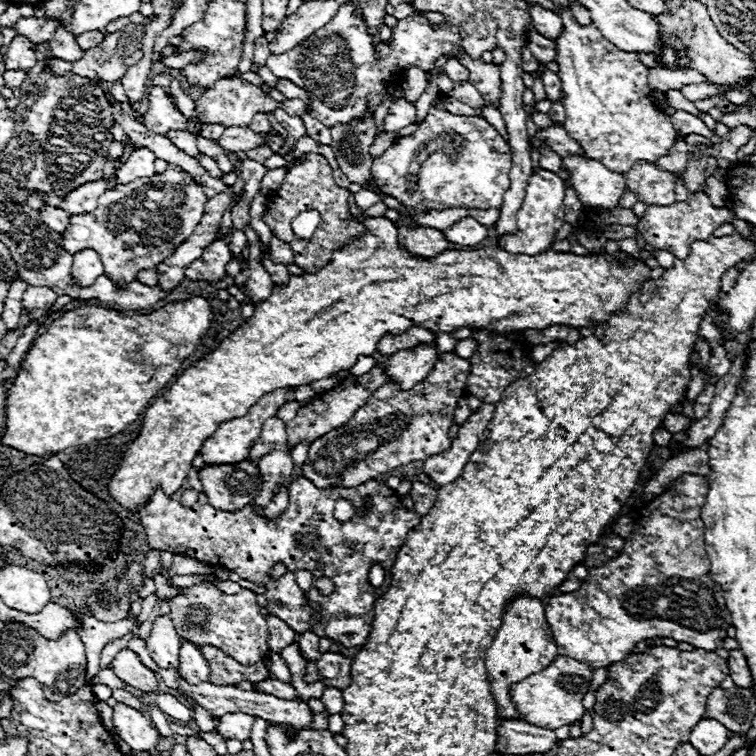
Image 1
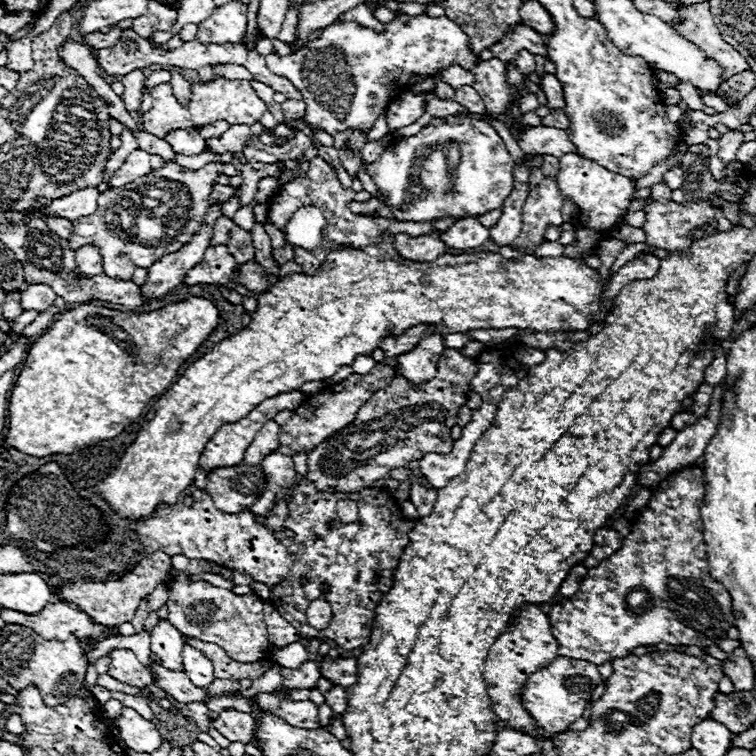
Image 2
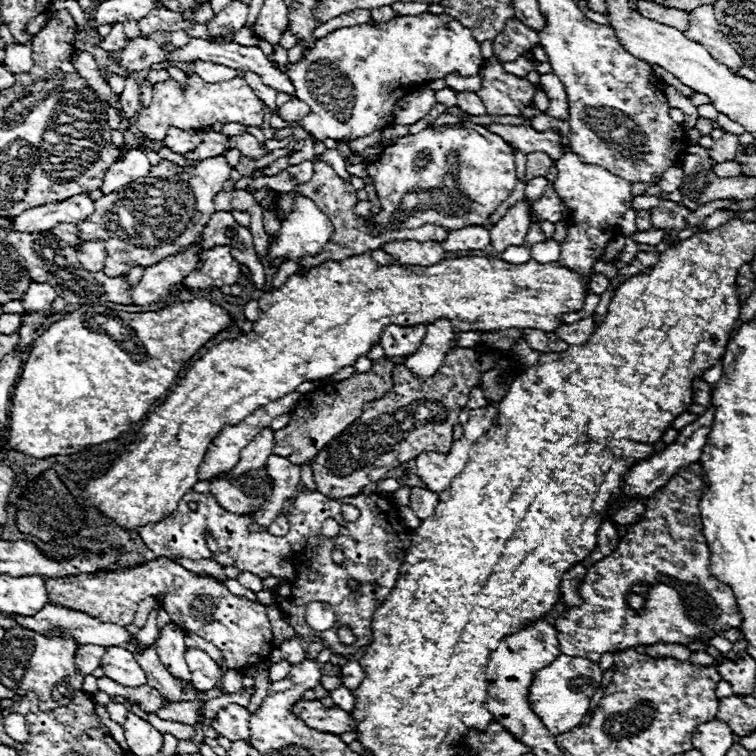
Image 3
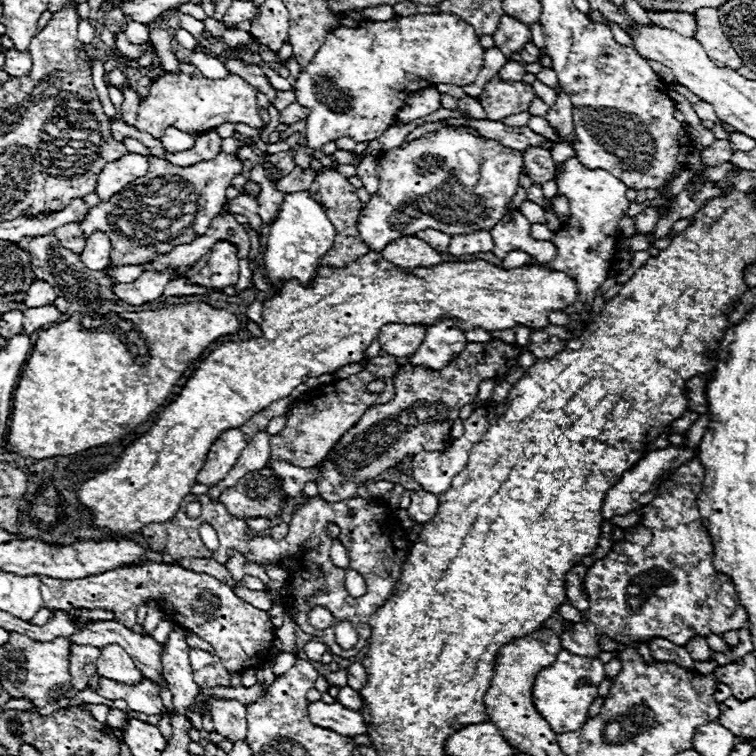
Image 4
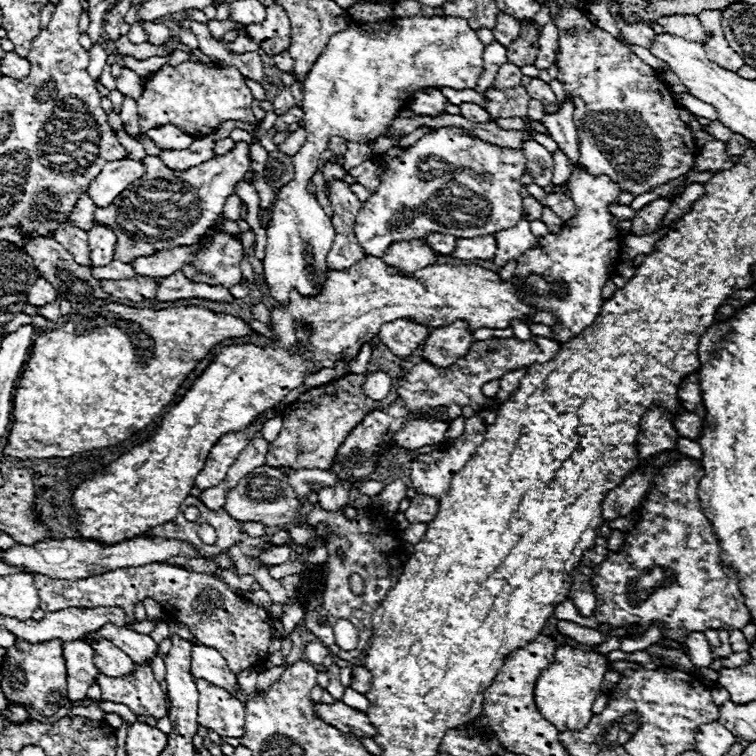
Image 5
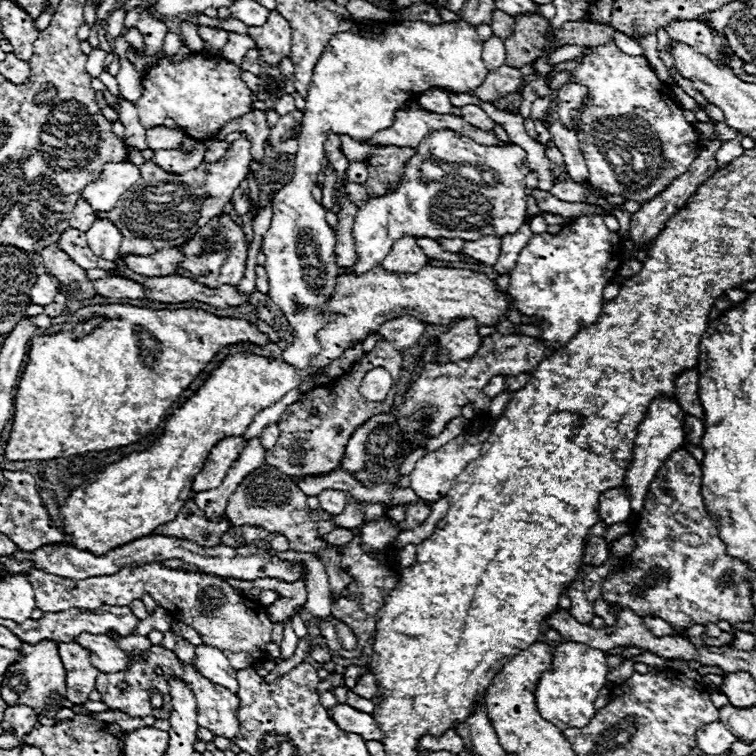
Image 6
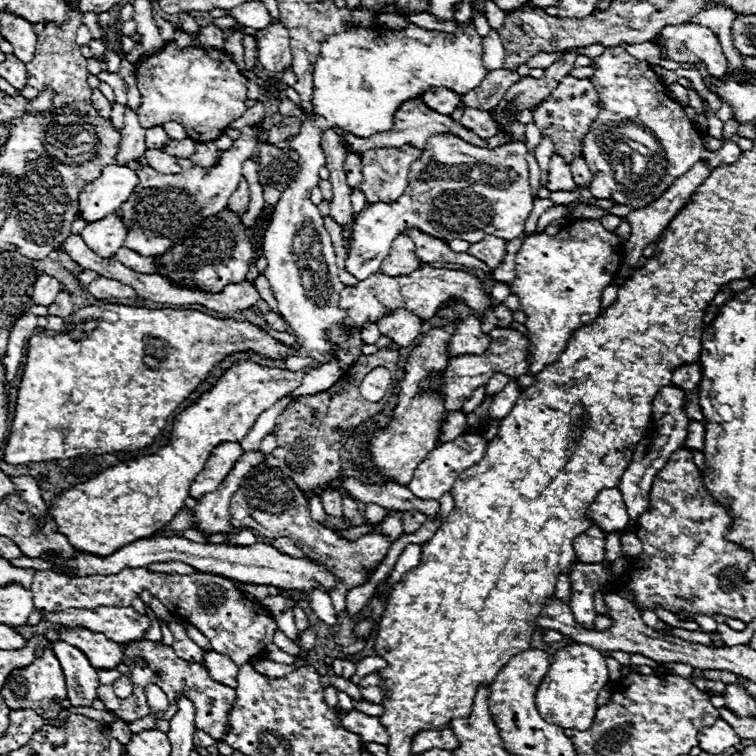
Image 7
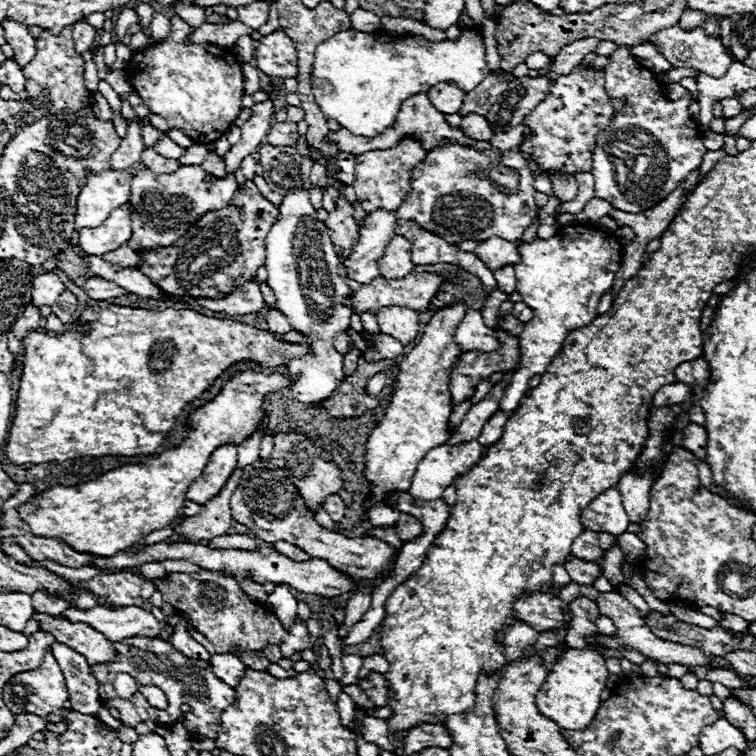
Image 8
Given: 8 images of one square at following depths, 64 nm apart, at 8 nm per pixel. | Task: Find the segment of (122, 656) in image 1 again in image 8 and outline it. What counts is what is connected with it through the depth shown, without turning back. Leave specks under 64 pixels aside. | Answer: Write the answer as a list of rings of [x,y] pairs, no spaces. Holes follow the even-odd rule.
[[[34,612],[34,618],[38,620],[42,630],[54,634],[60,644],[66,644],[74,652],[82,654],[88,664],[102,664],[114,660],[114,648],[110,640],[106,640],[104,634],[98,634],[98,630],[90,630],[90,626],[86,626],[84,622],[66,622],[66,618],[38,612]]]

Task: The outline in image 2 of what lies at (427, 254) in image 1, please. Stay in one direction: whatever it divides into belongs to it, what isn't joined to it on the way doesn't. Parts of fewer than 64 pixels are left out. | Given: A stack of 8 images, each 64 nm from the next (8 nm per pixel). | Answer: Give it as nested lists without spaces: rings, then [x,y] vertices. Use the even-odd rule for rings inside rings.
[[[398,234],[394,248],[402,258],[412,262],[434,262],[438,256],[446,254],[446,246],[440,236],[410,238],[408,234]]]

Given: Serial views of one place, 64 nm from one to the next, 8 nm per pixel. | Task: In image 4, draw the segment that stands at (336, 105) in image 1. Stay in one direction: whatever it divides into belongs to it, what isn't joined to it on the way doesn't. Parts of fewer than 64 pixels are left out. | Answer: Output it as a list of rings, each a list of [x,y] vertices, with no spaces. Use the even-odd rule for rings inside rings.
[[[416,14],[416,16],[394,16],[386,22],[362,22],[356,28],[334,30],[324,46],[316,52],[310,66],[306,66],[296,80],[296,100],[310,110],[306,118],[306,146],[294,154],[296,166],[302,170],[310,168],[312,158],[326,142],[340,136],[348,136],[354,142],[370,142],[388,130],[396,112],[404,106],[412,92],[436,84],[466,86],[472,84],[482,68],[484,48],[476,32],[458,16],[452,14]]]

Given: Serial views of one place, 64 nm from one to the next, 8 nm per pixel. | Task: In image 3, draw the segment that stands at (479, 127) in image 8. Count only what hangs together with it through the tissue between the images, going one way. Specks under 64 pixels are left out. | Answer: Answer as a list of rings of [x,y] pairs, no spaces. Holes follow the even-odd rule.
[[[458,92],[458,108],[470,116],[484,116],[486,108],[474,92]]]

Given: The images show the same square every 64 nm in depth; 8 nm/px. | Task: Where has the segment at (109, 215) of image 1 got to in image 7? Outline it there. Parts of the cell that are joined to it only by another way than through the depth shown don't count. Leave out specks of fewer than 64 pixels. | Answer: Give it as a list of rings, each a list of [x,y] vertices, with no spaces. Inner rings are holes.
[[[244,126],[240,138],[232,144],[228,152],[222,154],[216,168],[194,166],[178,174],[160,174],[150,166],[140,166],[138,186],[134,188],[134,194],[130,194],[130,200],[124,202],[118,210],[128,226],[124,246],[142,256],[164,254],[168,248],[176,246],[176,242],[188,238],[192,230],[200,226],[202,218],[214,216],[224,210],[228,206],[228,198],[238,190],[238,182],[242,178],[242,162],[256,152],[260,144],[260,134],[260,128]]]

